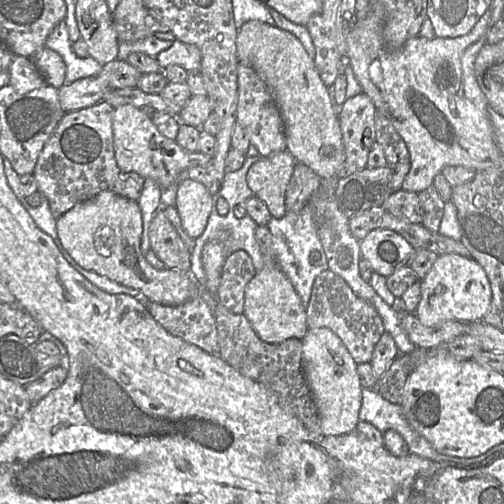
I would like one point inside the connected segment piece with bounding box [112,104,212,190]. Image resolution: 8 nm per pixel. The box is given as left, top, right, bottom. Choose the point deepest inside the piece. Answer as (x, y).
(139, 147)

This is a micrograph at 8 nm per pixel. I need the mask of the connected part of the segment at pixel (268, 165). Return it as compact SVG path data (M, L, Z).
M284 150L262 157L247 172L248 187L266 204L274 218L282 218L287 212L285 194L295 163L294 157Z

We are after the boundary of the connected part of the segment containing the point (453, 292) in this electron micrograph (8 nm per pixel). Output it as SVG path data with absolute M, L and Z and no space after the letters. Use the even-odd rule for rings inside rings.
M458 254L439 255L422 279L421 299L414 311L425 326L447 321L475 323L482 321L490 310L492 289L485 270L471 257Z

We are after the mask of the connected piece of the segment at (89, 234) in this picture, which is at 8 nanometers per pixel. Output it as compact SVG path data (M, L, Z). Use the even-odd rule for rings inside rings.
M100 191L59 216L56 230L63 247L81 267L138 289L147 301L176 306L199 294L199 284L189 272L158 270L147 262L140 249L142 215L137 201L112 191Z

